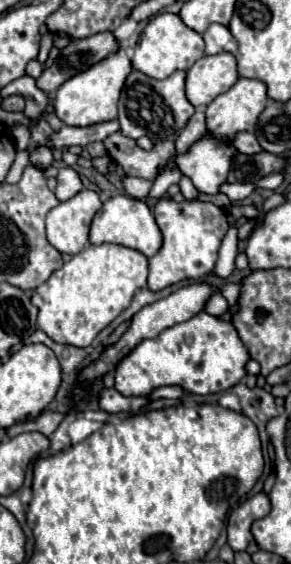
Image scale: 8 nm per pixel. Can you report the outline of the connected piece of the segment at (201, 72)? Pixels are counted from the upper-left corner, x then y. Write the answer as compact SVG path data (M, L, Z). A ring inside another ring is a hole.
M232 53L206 55L186 73L186 97L194 107L208 105L236 83L236 59Z

